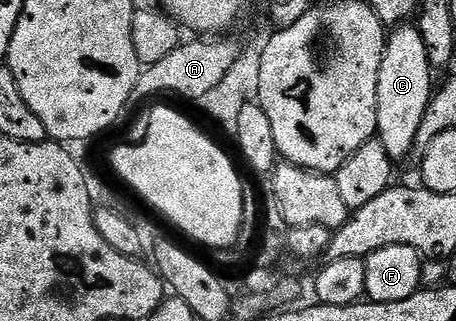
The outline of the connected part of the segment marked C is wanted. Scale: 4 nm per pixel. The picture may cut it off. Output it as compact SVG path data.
M402 23L388 34L383 63L379 67L377 92L377 137L387 147L387 155L408 158L415 143L415 133L433 99L435 70L429 63L429 52L423 47L423 35L416 24Z

